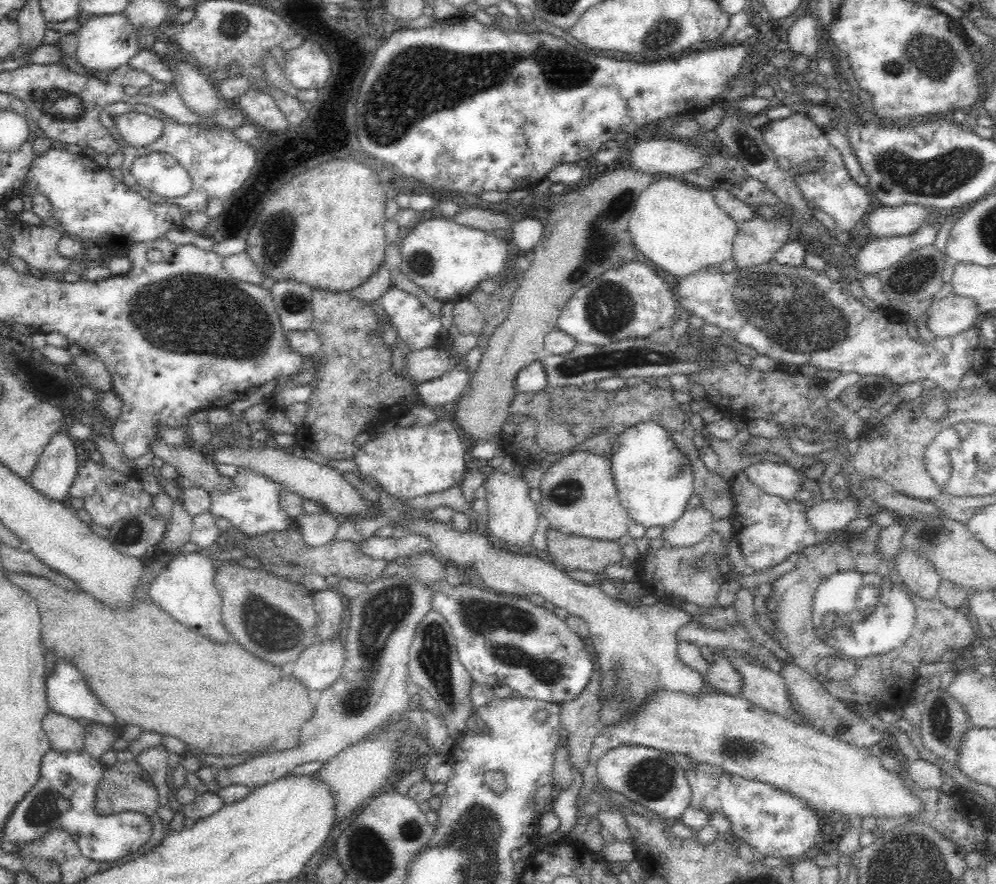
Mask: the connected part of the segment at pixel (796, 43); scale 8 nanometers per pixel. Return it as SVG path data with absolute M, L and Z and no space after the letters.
M808 10L804 14L800 14L792 26L788 28L788 38L786 38L792 56L796 54L806 54L808 62L814 60L812 56L816 54L816 20L814 14L808 14Z

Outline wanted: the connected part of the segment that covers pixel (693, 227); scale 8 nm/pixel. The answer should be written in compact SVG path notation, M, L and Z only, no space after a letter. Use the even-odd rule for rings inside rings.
M660 180L640 192L630 220L630 236L634 246L658 270L674 276L672 282L708 268L720 268L732 258L738 224L728 218L716 204L710 190L702 190L676 180Z

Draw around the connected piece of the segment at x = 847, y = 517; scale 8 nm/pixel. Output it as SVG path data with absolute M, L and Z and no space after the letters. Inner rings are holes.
M850 498L844 502L816 500L806 510L806 520L814 532L846 530L848 522L854 518L856 518L856 504Z

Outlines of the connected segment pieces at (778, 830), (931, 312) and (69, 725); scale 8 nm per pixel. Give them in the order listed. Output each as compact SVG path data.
M692 760L692 768L684 770L690 784L690 808L700 808L708 818L722 814L730 822L730 838L748 842L758 858L776 856L786 864L804 858L806 850L814 850L824 838L820 834L822 816L806 806L802 798L788 792L780 792L770 784L758 780L746 780L726 772L714 764L702 764Z
M946 296L940 302L932 300L926 308L926 326L936 338L950 338L958 336L974 328L974 320L980 314L978 304L972 298L964 296Z
M52 710L42 722L46 738L54 752L82 752L86 742L86 728L62 714L54 714Z

